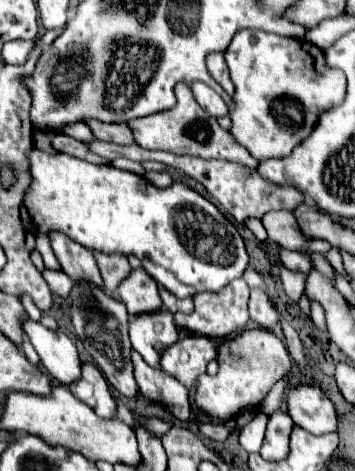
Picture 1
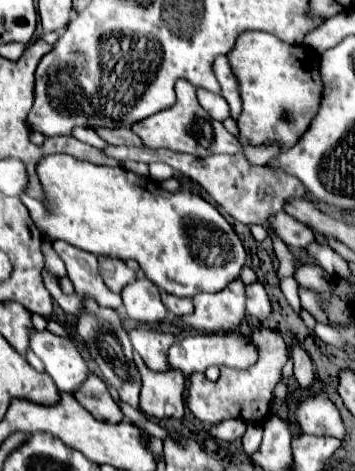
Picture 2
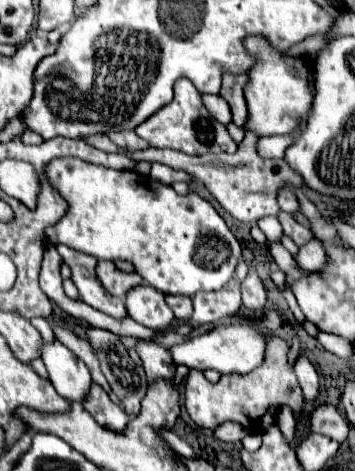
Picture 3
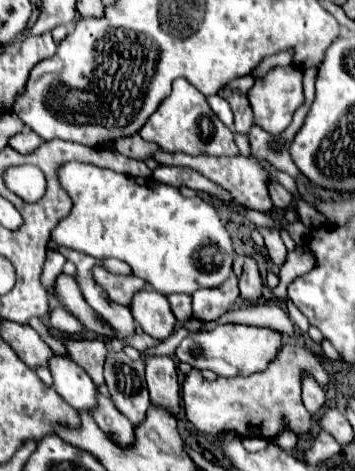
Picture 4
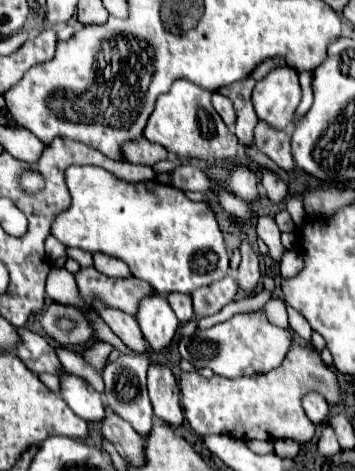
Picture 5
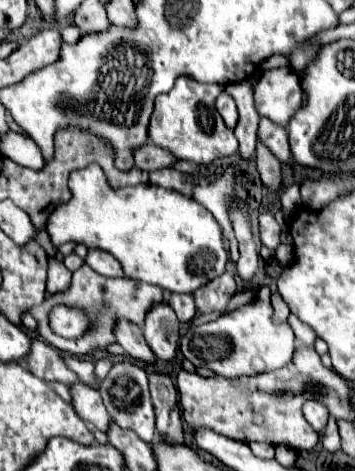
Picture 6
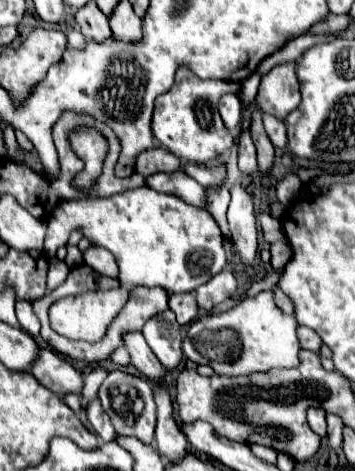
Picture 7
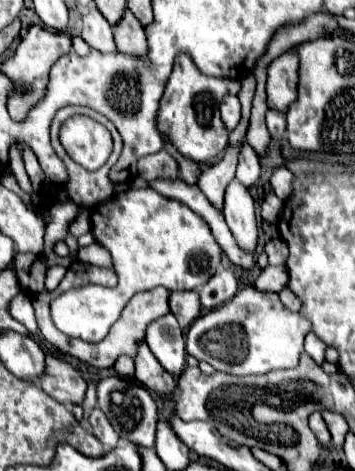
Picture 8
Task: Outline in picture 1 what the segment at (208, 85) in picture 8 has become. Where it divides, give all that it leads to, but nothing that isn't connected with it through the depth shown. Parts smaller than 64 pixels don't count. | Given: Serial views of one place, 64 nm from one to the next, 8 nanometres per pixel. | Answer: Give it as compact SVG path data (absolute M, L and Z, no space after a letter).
M178 82L174 88L176 94L176 106L158 114L150 114L144 118L134 118L128 122L134 140L138 146L148 148L148 150L164 150L164 152L172 152L172 154L190 154L190 156L200 156L204 160L228 160L228 162L238 162L244 164L248 168L256 168L260 162L256 158L250 156L250 152L236 144L236 140L232 140L232 134L222 130L216 122L214 116L208 116L194 100L188 84Z

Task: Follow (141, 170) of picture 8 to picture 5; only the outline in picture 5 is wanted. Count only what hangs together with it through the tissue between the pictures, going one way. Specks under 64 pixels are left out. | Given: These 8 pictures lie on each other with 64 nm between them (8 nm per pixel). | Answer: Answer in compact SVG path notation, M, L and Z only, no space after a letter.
M146 138L124 142L122 154L124 154L124 160L132 160L134 164L148 164L148 166L152 166L154 162L164 160L168 156L168 152L160 144L154 144Z

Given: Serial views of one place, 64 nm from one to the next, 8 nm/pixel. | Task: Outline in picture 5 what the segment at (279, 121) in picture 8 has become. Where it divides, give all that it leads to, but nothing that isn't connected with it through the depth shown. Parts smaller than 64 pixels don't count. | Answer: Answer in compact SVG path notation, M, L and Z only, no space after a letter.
M258 122L254 128L254 148L272 158L282 170L294 170L294 160L290 154L290 136L284 130L268 128L268 124Z

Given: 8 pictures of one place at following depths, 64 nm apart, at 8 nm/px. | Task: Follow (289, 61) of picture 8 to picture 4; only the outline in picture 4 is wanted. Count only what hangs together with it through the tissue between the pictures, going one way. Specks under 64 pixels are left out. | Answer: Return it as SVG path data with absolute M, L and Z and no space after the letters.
M296 64L290 66L274 66L270 68L264 76L256 78L254 86L248 92L248 100L254 112L254 124L264 128L268 134L278 136L284 132L290 122L294 112L304 104L304 92L302 92L302 68Z

